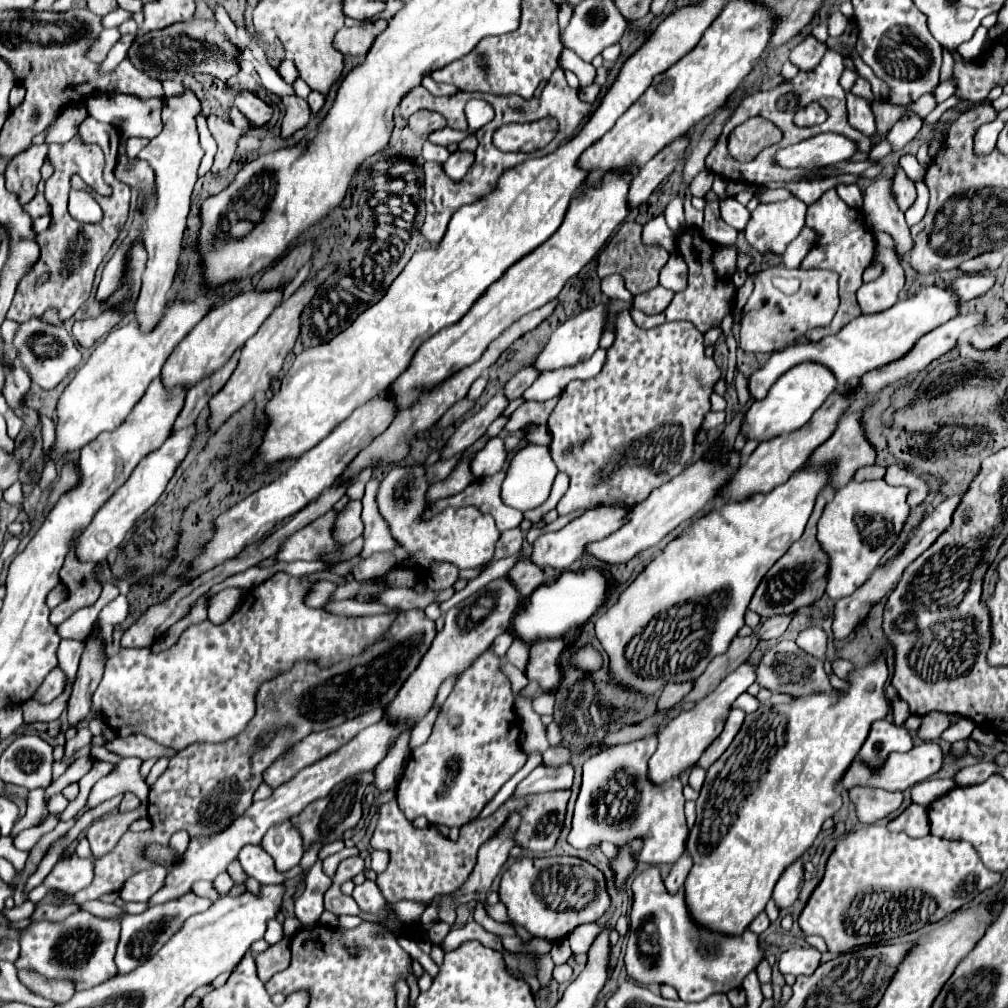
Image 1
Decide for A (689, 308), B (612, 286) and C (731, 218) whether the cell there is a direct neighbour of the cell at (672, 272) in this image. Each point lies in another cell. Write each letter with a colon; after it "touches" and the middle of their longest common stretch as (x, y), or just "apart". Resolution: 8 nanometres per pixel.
A: touches (688, 270)
B: apart
C: apart

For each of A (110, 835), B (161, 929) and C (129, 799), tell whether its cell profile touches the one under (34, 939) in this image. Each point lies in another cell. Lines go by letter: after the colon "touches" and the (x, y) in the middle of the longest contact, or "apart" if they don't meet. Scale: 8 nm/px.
A: apart
B: touches (119, 932)
C: apart

